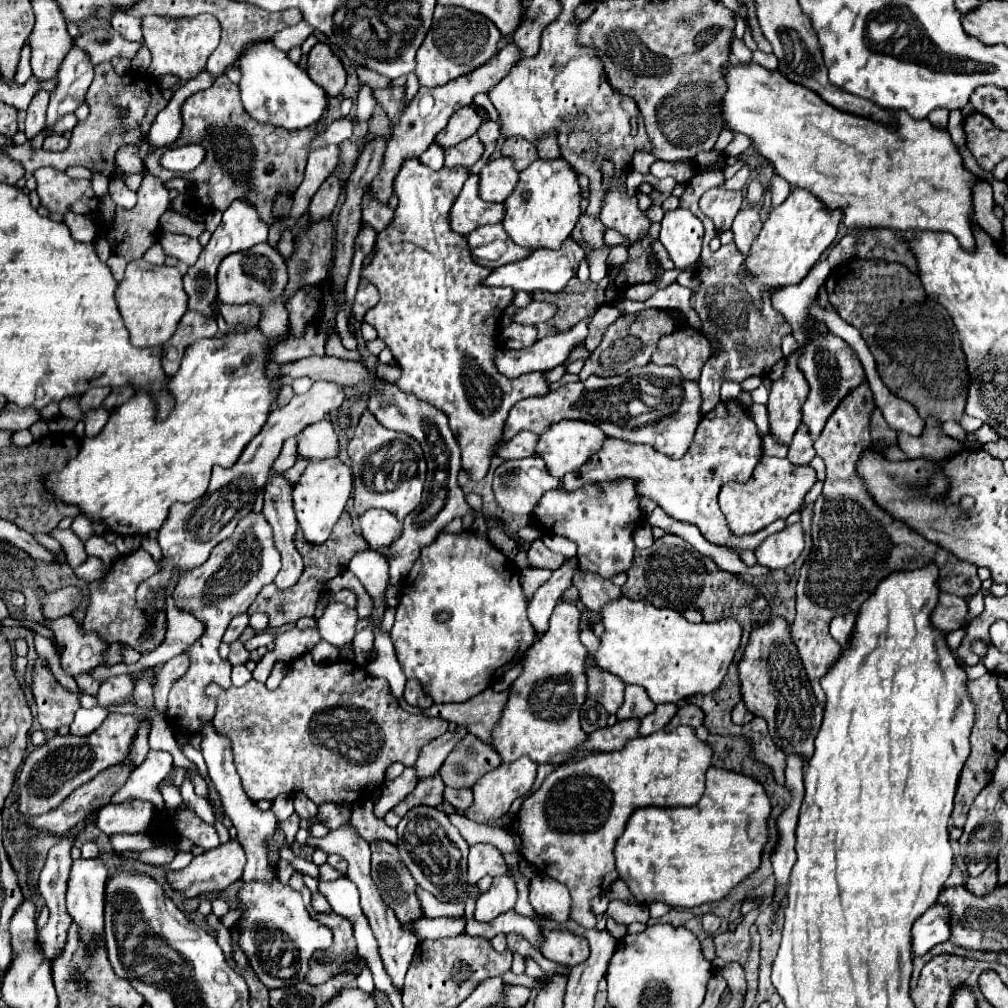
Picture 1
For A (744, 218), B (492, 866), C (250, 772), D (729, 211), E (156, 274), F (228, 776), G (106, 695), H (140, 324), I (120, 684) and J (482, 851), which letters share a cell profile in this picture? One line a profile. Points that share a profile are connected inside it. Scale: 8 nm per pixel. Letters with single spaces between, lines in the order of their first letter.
A
B J
C
D
E H
F
G I

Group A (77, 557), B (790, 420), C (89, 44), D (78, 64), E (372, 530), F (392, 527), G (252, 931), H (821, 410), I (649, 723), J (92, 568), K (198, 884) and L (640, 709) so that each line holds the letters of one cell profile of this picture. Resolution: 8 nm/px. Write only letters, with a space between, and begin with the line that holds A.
A
B
C
D
E F
G
H
I
J
K
L

